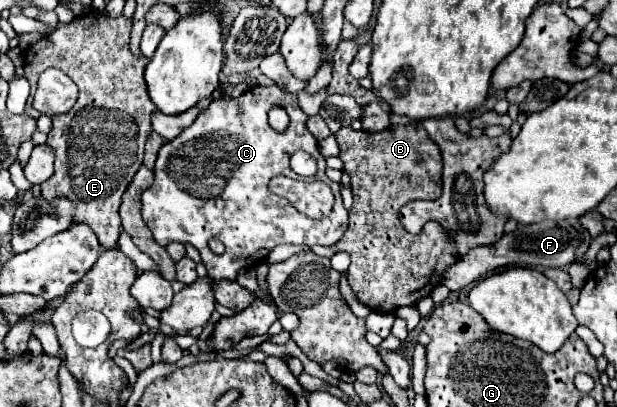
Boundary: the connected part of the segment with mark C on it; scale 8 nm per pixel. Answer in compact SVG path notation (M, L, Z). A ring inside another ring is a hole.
M272 85L272 87L250 87L238 99L220 97L220 99L212 101L210 107L198 115L194 125L184 129L176 139L162 145L162 149L158 153L156 169L154 169L154 183L142 193L142 217L144 217L146 225L150 227L150 231L154 233L156 243L164 247L170 241L178 241L178 243L190 241L200 251L202 263L206 265L208 275L212 279L232 279L232 281L236 281L240 269L256 267L256 265L264 263L268 253L276 245L282 245L282 243L334 245L346 231L348 211L342 205L340 185L330 181L324 175L326 161L320 155L318 143L312 137L312 133L308 131L306 123L308 123L308 115L300 109L296 95L286 93L276 85ZM272 105L282 105L286 109L286 113L290 115L290 127L284 133L274 131L268 123L268 111ZM296 151L306 151L316 159L318 171L312 179L326 181L330 185L334 197L336 197L330 217L326 217L322 221L314 221L314 219L298 213L286 199L268 191L268 181L274 175L286 175L292 179L302 179L300 175L296 175L290 169L290 157ZM210 237L218 237L224 243L226 251L222 255L214 255L208 249L206 241Z

